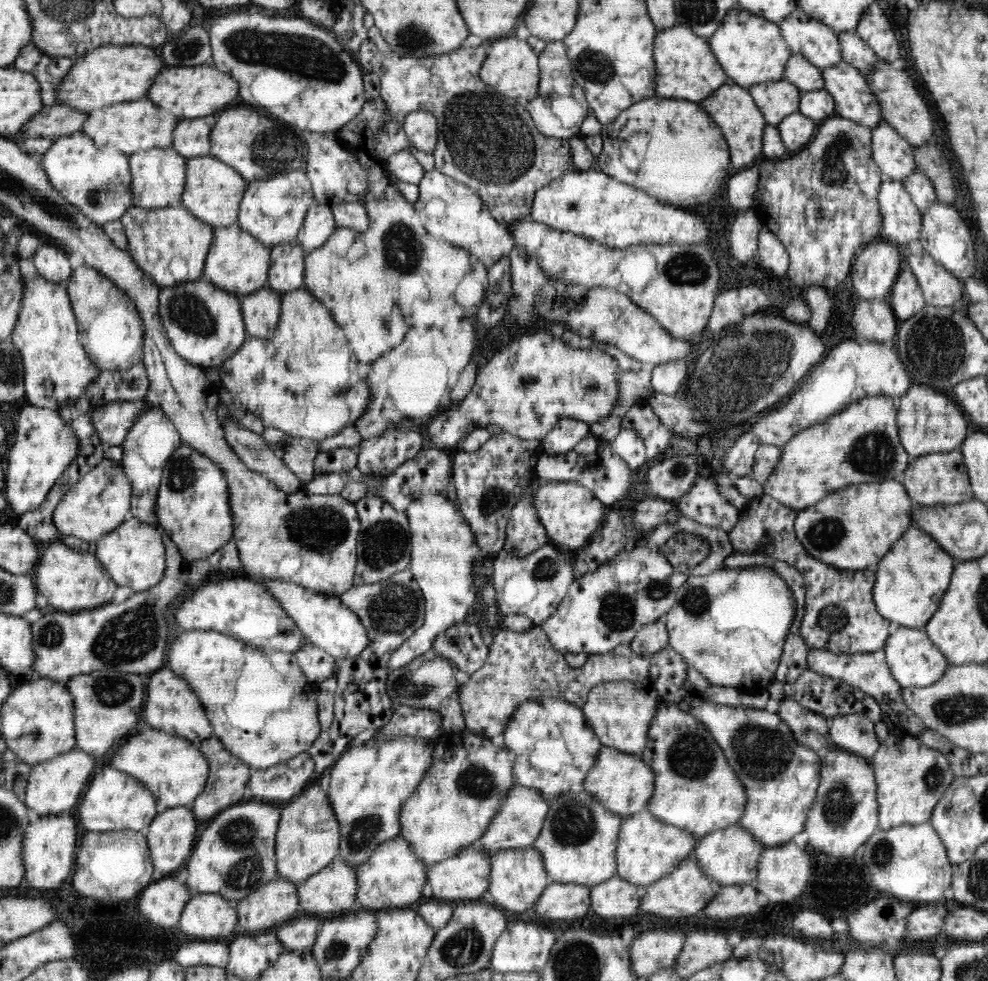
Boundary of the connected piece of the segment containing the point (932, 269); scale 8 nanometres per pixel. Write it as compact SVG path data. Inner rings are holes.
M928 253L908 256L908 266L923 290L926 305L948 307L960 301L963 284L954 274L940 266Z

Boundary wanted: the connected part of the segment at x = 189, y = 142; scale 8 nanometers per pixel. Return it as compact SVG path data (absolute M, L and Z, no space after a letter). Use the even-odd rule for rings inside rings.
M206 116L200 120L182 120L172 133L171 148L187 159L211 156L209 136L215 125L214 116Z

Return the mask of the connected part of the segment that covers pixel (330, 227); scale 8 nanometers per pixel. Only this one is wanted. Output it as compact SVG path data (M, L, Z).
M314 202L304 217L296 242L306 252L310 252L324 244L336 227L330 205Z

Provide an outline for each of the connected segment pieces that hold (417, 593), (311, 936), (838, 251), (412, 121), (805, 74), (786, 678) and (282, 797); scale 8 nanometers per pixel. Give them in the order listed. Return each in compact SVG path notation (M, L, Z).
M409 568L384 581L354 584L339 599L348 610L357 614L367 632L367 645L359 656L378 668L388 667L390 655L423 625L425 619L424 597Z
M314 917L295 918L287 924L278 926L276 938L287 952L309 952L315 943L320 926L321 922Z
M838 116L828 117L820 121L820 128L814 136L814 140L808 143L804 150L800 150L798 154L790 156L788 160L778 160L778 162L763 162L758 163L760 176L758 181L758 188L754 197L754 209L757 211L758 218L764 224L765 232L771 235L773 239L780 240L786 247L789 254L789 267L784 277L780 278L780 294L782 298L788 299L790 296L790 288L798 286L804 289L814 284L818 287L825 287L827 290L835 288L840 282L847 282L849 280L849 272L855 256L868 243L874 242L878 236L878 230L881 228L883 218L877 202L877 192L879 191L882 177L880 167L871 155L871 129L864 125L858 124L852 120L844 119Z
M428 111L408 113L402 127L410 144L422 152L433 154L440 129L434 114Z
M793 53L786 61L783 78L801 91L823 89L821 69L816 68L804 55Z
M788 636L783 642L783 651L775 672L775 680L784 685L792 684L808 669L808 652L801 636Z
M306 750L284 763L272 764L264 770L251 770L248 788L258 800L288 802L303 794L312 776L314 759L311 752Z

